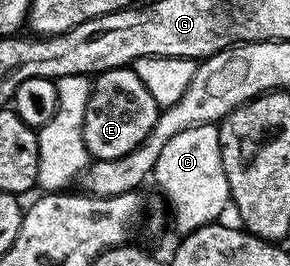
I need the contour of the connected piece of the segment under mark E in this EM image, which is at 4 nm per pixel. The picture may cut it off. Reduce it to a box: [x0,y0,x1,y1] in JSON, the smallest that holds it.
[83,67,159,160]

